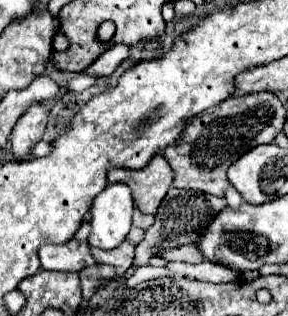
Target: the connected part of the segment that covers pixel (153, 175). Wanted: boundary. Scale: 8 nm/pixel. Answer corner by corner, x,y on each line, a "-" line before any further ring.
153,155
151,161
141,169
123,169
113,167
107,173
109,181
121,181
129,185
133,191
133,199
137,207
143,213
155,215
161,199
169,191
173,183
173,171
169,169
169,163
163,159
163,155

